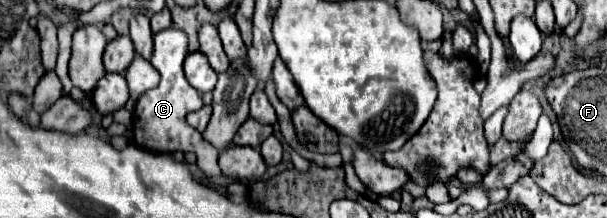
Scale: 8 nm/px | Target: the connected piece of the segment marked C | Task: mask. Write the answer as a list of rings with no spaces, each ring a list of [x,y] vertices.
[[[167,28],[163,32],[157,32],[153,40],[155,40],[155,48],[153,48],[151,64],[161,74],[161,82],[157,88],[147,90],[137,100],[135,106],[135,120],[143,130],[143,148],[153,152],[193,152],[197,154],[197,166],[205,170],[207,176],[217,176],[221,174],[217,166],[217,156],[219,156],[217,148],[211,146],[201,132],[197,132],[185,122],[187,112],[199,110],[203,106],[199,92],[189,86],[183,74],[183,60],[187,56],[187,36],[183,30]]]

